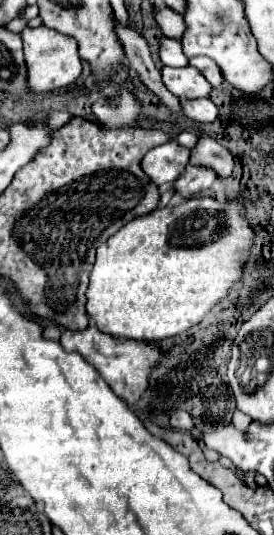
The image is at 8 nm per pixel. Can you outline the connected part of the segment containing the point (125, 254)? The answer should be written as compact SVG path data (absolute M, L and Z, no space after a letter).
M215 197L187 199L179 207L159 207L135 217L97 249L97 261L87 289L87 313L105 333L159 341L197 325L231 287L241 279L243 267L255 243L255 231L241 201L217 201Z

